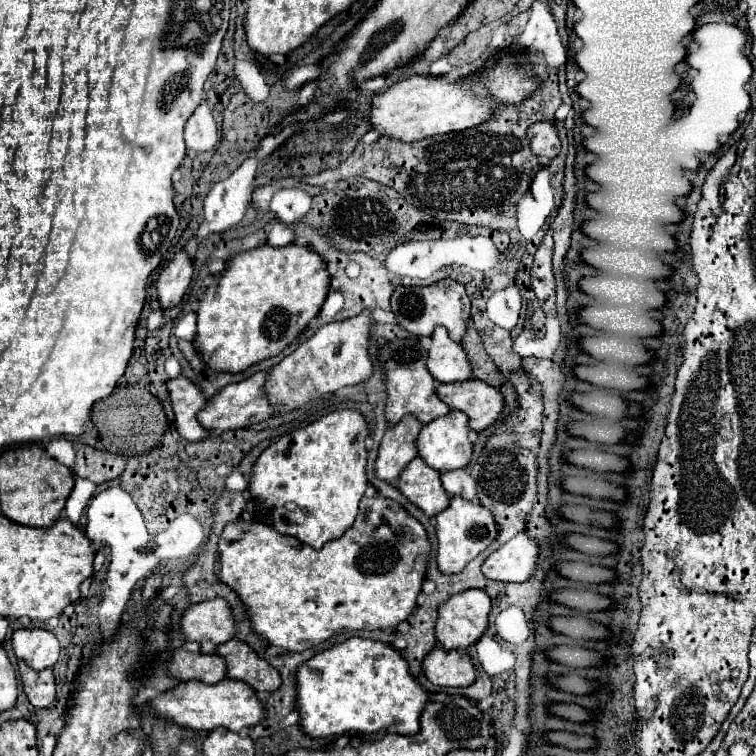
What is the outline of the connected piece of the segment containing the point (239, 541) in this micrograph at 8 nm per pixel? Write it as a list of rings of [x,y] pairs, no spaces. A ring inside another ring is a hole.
[[[374,495],[360,501],[360,513],[346,535],[326,543],[322,549],[312,549],[296,537],[280,535],[266,523],[244,523],[242,519],[228,523],[218,543],[216,575],[246,603],[252,629],[260,637],[270,641],[270,645],[278,645],[288,651],[306,651],[328,641],[340,629],[386,631],[396,629],[398,623],[406,621],[416,607],[418,593],[422,591],[430,551],[432,545],[422,523],[404,511],[404,507],[392,503],[392,499]]]

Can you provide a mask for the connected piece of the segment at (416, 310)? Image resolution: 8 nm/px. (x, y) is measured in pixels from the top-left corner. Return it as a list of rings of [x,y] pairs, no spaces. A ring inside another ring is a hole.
[[[442,279],[428,287],[396,287],[392,295],[392,313],[400,327],[410,331],[412,335],[432,335],[436,325],[444,325],[454,341],[462,341],[470,321],[470,297],[462,283],[454,279]]]

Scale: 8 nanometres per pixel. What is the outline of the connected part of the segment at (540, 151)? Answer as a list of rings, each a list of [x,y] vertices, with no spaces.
[[[540,121],[534,123],[528,129],[528,137],[530,137],[530,145],[532,145],[532,153],[536,153],[538,157],[546,157],[552,159],[560,153],[562,143],[558,137],[558,129],[554,127],[554,123],[550,121]]]

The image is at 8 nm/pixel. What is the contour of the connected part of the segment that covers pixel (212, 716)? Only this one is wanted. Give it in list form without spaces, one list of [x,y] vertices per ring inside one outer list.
[[[224,679],[216,685],[208,685],[200,681],[186,681],[162,693],[160,697],[152,699],[150,703],[160,717],[172,719],[178,725],[190,727],[196,731],[212,731],[216,727],[226,727],[234,733],[240,733],[242,729],[256,727],[256,723],[264,719],[264,707],[260,707],[260,699],[256,697],[256,691],[252,691],[252,687],[236,679]]]

